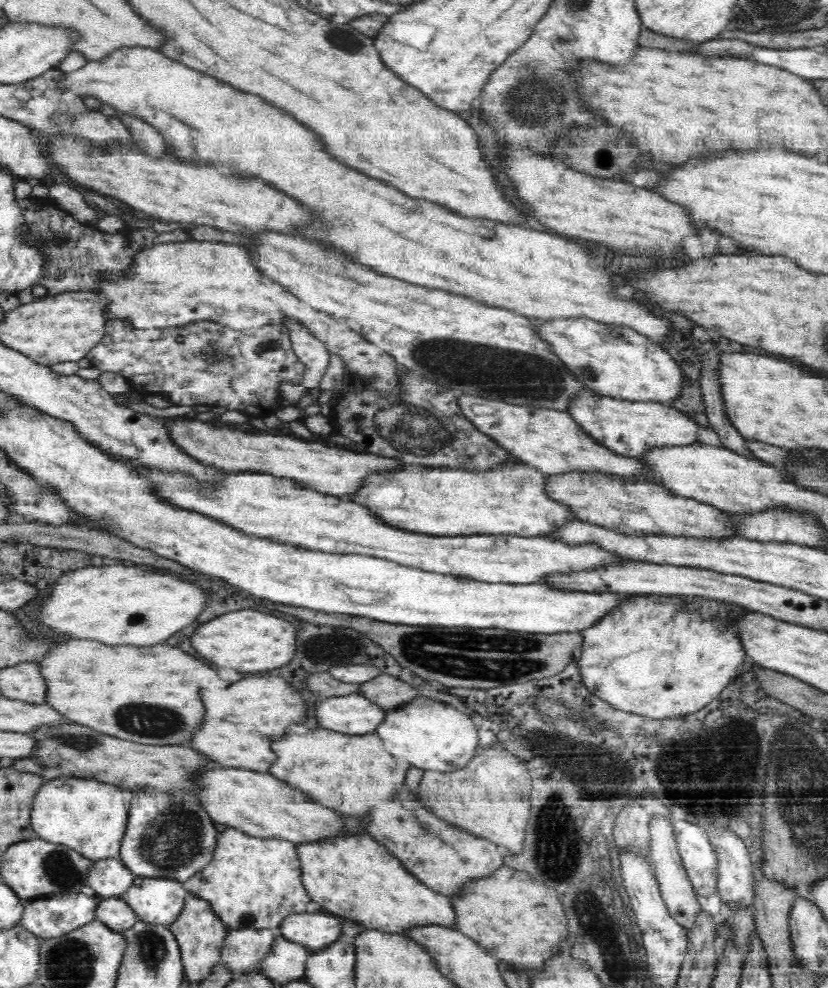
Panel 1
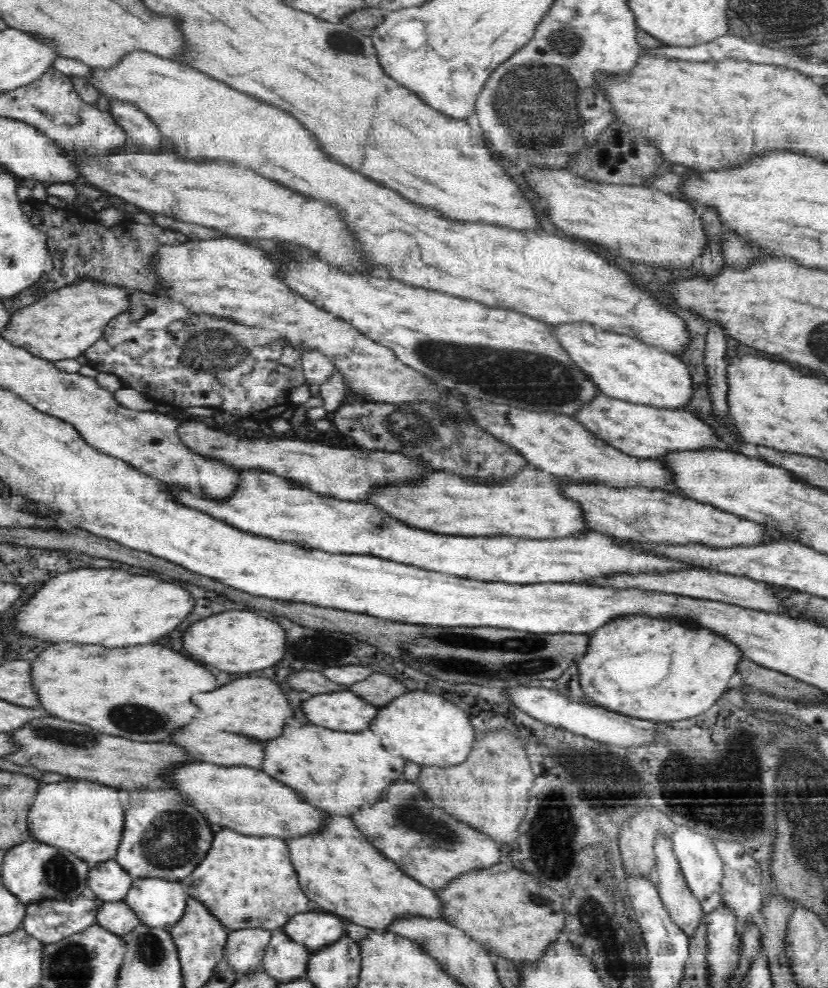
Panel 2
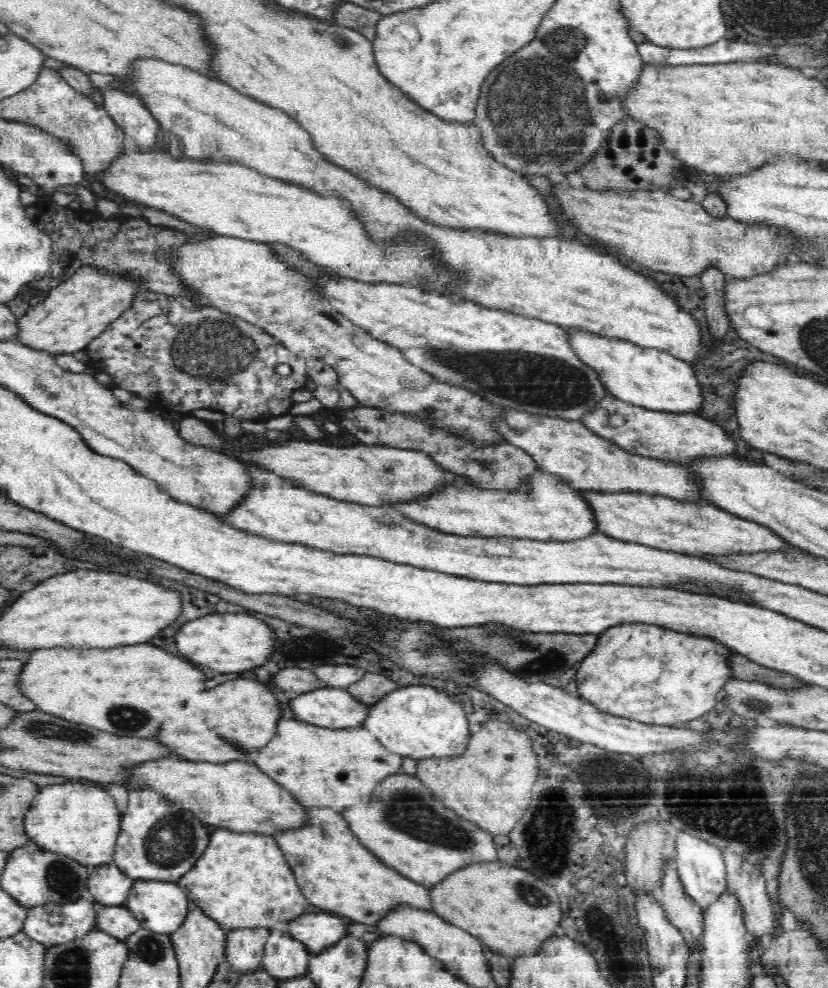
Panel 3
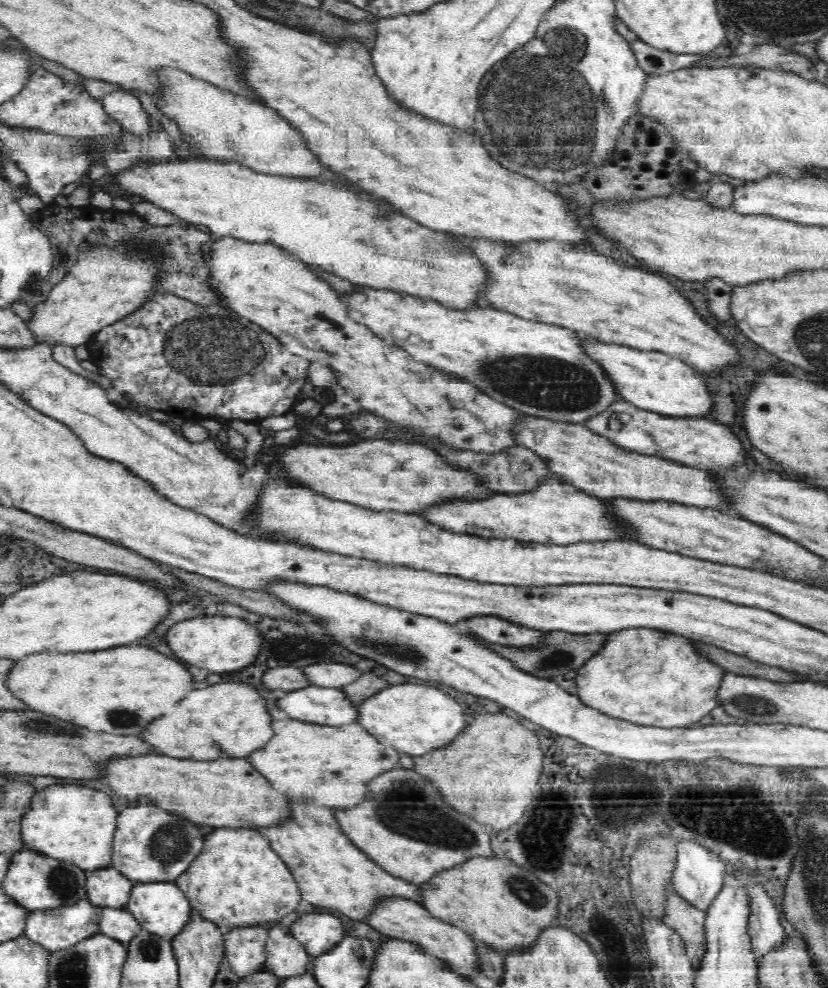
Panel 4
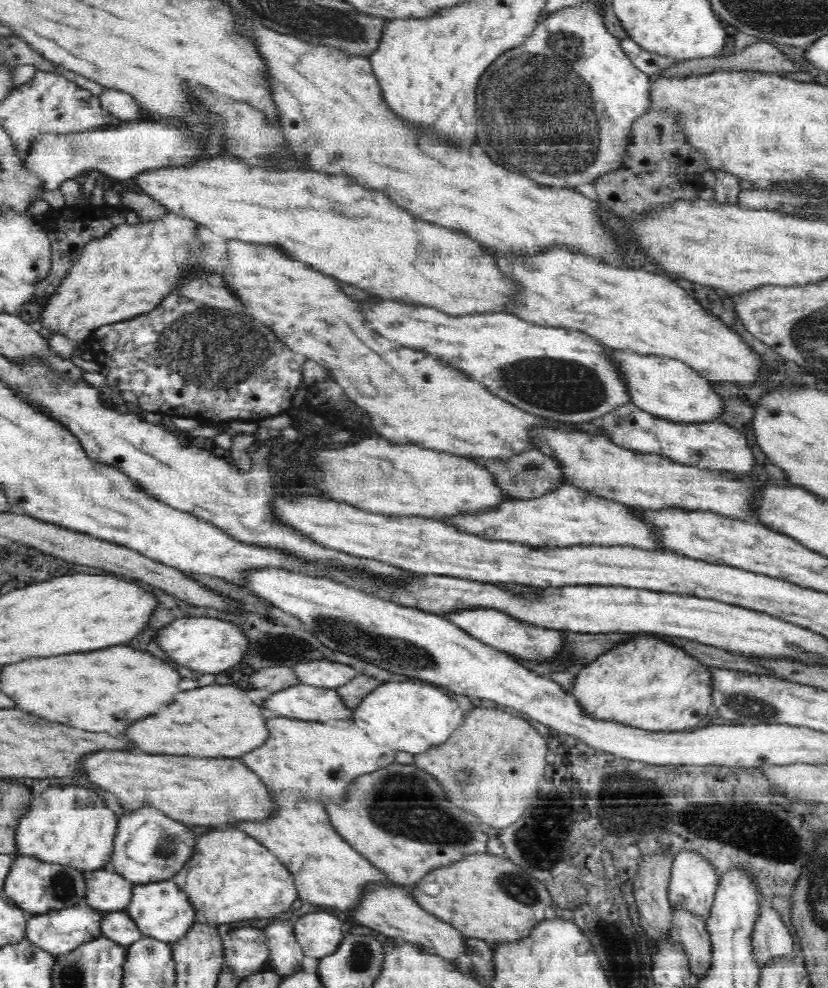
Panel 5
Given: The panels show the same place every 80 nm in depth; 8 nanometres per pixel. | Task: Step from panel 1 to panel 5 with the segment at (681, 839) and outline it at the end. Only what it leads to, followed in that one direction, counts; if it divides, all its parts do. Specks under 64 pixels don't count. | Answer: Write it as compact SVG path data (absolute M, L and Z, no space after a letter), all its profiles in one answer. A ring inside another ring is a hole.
M682 848L674 860L669 882L669 901L708 918L721 878L706 856Z

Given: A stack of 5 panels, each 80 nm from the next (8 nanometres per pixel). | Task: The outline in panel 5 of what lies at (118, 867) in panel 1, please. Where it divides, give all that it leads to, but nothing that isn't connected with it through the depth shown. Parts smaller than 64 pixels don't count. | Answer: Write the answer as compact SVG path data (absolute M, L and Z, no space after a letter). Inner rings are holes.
M102 868L86 876L86 896L83 902L98 910L126 910L135 883L112 868Z

